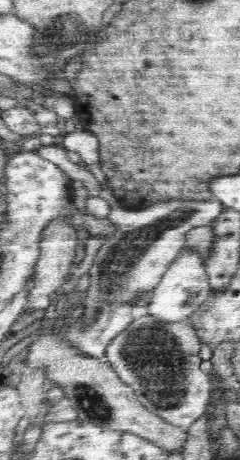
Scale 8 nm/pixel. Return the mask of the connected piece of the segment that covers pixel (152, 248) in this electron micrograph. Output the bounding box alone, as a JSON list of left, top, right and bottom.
[61,128,224,358]

